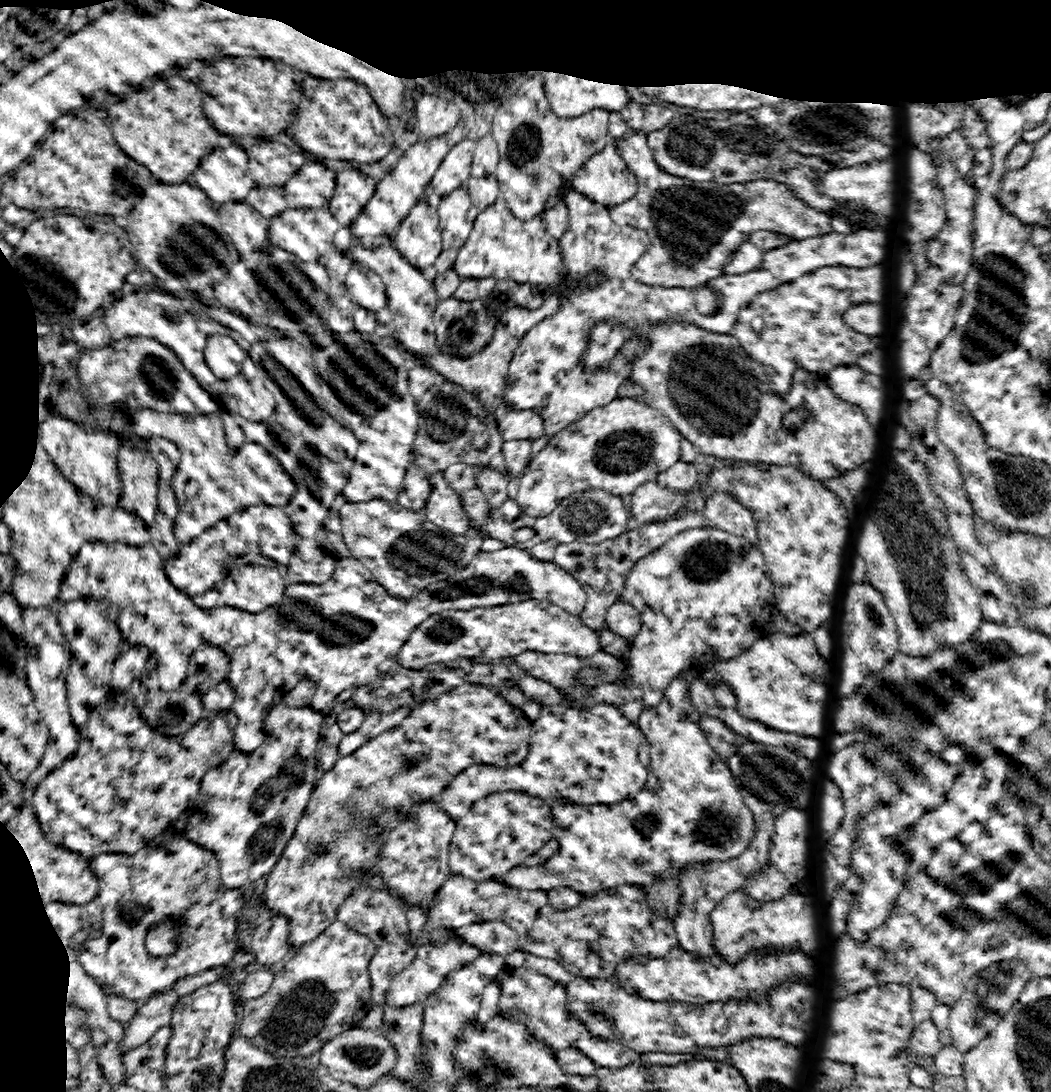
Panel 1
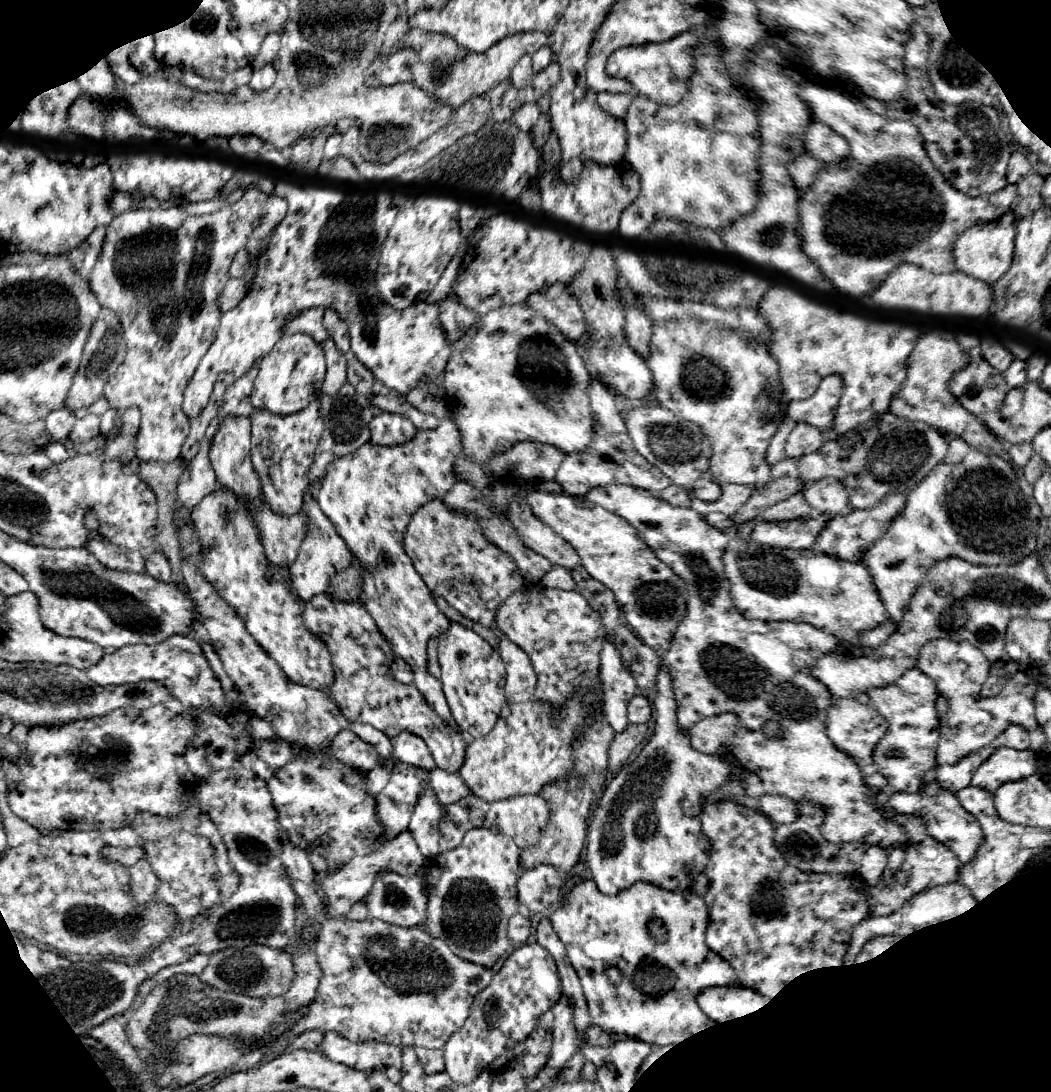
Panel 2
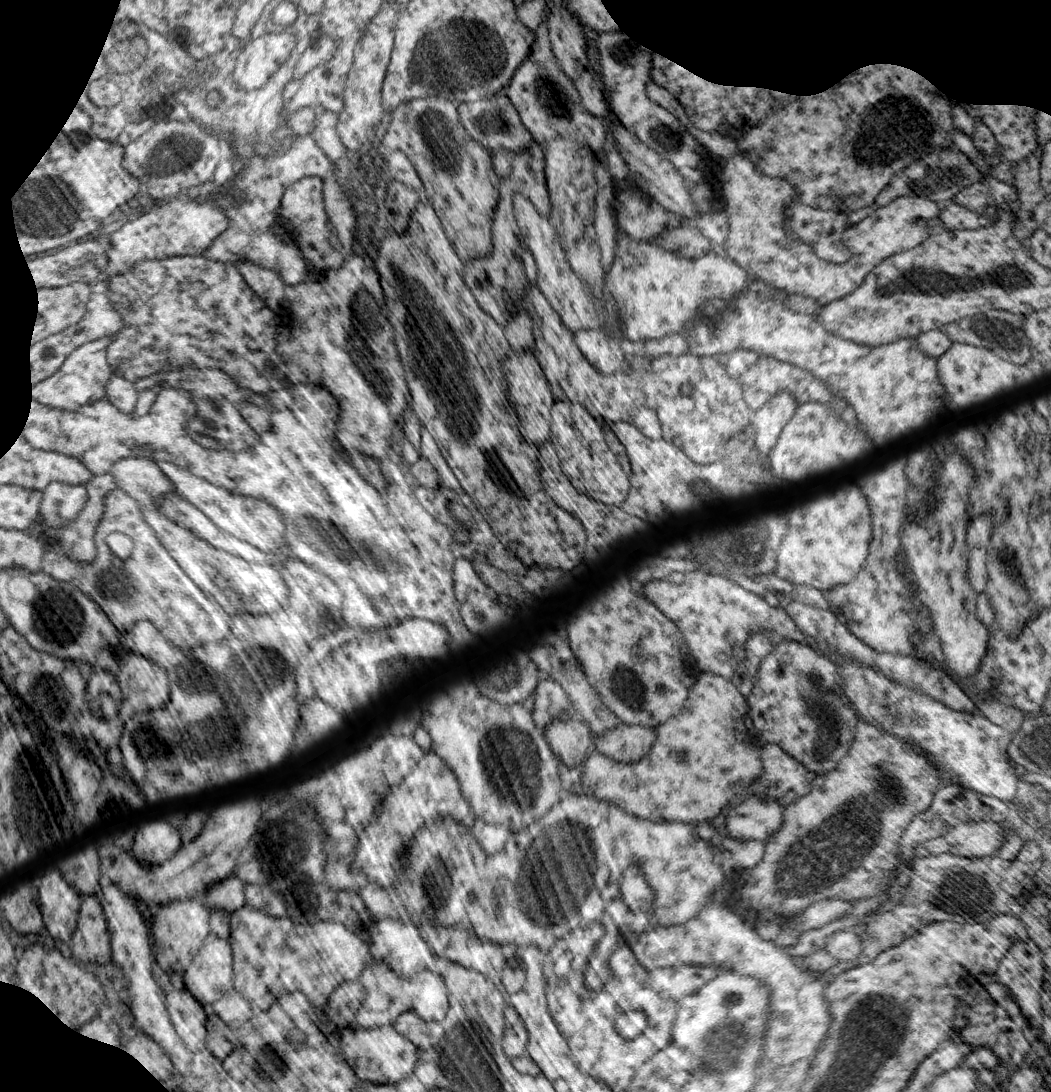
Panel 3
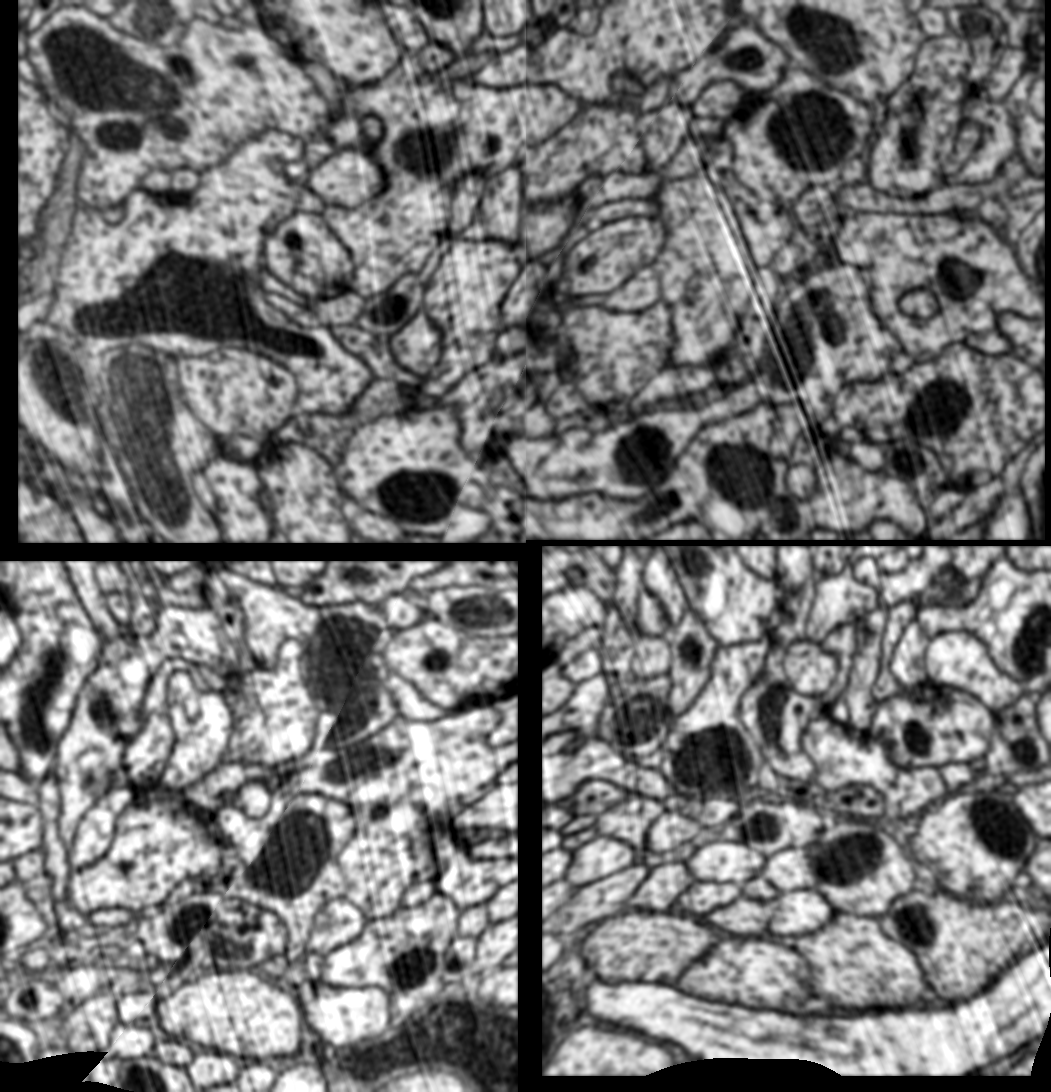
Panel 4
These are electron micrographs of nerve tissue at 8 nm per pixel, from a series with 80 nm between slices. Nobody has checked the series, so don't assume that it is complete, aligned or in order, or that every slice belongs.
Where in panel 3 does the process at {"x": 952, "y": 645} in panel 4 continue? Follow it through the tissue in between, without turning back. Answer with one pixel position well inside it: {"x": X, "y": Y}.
{"x": 4, "y": 506}

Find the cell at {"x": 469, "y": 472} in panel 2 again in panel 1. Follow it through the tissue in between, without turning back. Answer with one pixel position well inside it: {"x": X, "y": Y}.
{"x": 622, "y": 619}

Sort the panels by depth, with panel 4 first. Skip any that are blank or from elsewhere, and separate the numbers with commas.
4, 2, 1, 3

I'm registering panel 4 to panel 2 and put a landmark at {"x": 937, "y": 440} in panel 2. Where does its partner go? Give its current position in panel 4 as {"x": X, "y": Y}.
{"x": 639, "y": 751}

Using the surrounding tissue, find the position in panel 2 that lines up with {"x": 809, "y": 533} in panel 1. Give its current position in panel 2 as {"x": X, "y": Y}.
{"x": 524, "y": 239}

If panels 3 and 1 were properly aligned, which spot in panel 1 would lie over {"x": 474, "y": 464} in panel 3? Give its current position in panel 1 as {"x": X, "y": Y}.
{"x": 387, "y": 755}

